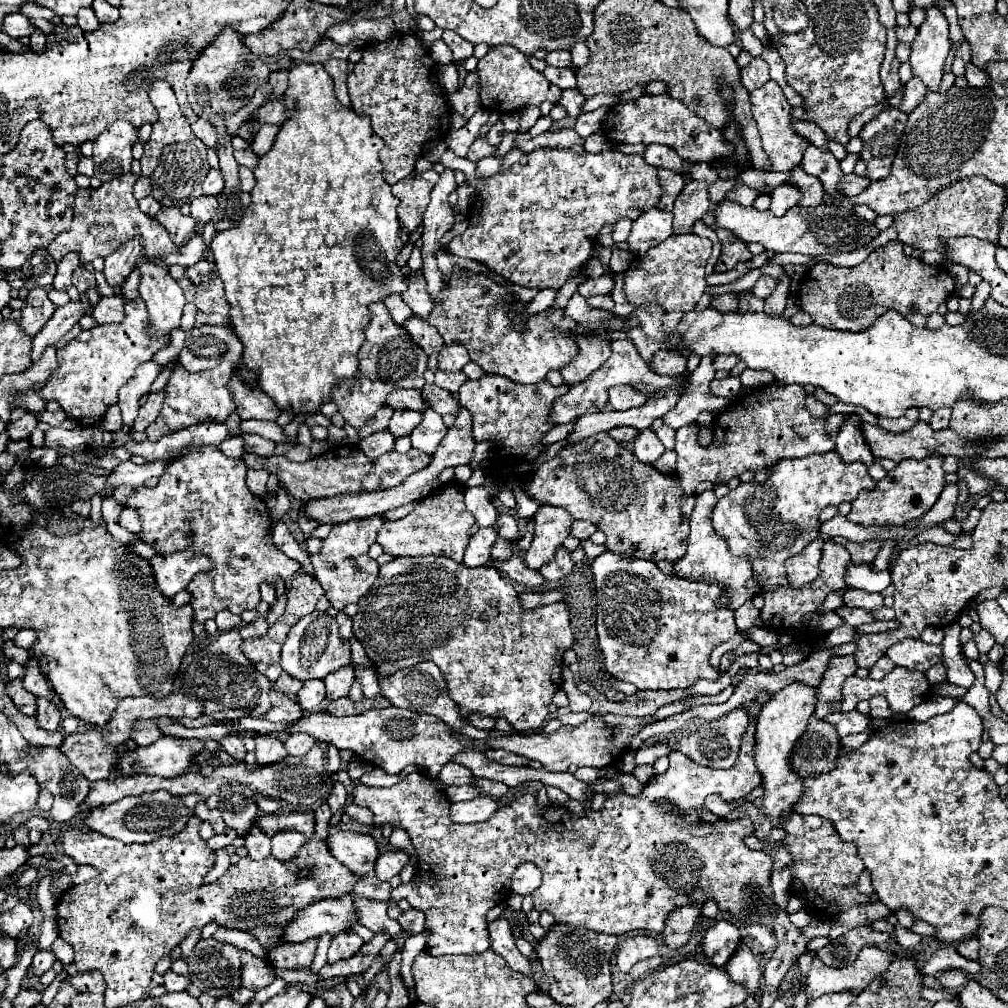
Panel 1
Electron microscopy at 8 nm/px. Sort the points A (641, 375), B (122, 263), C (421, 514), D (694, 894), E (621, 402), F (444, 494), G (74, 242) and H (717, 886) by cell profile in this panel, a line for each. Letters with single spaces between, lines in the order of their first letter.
A
B
C F
D H
E
G

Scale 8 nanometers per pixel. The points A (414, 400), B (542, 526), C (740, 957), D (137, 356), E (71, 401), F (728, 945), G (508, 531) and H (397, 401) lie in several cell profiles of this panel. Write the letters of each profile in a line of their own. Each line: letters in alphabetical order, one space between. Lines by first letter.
A H
B
C
D E
F
G

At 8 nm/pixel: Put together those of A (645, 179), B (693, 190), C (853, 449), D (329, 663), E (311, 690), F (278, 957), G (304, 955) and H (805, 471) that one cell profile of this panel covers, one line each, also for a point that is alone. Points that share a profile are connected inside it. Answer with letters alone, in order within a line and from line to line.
A
B
C
D
E
F G
H

